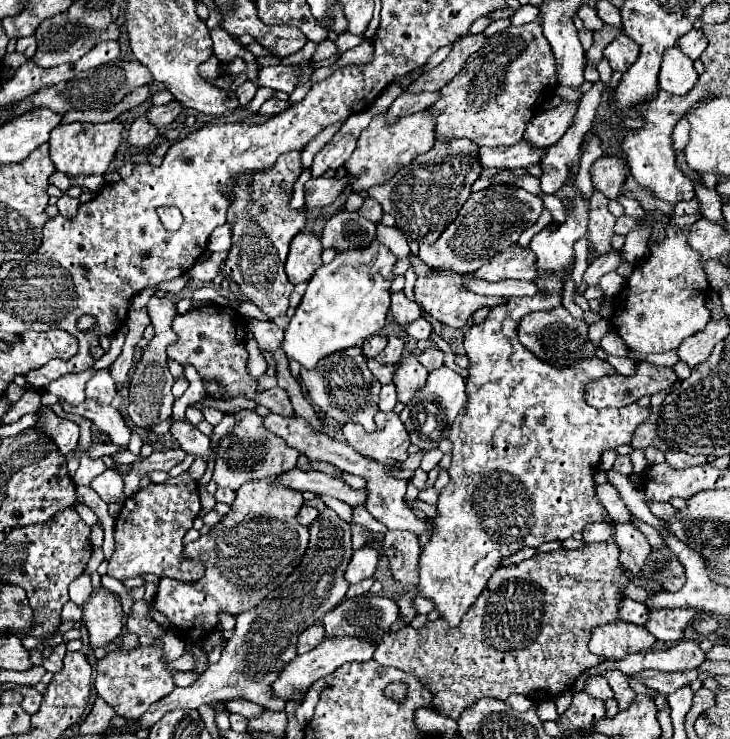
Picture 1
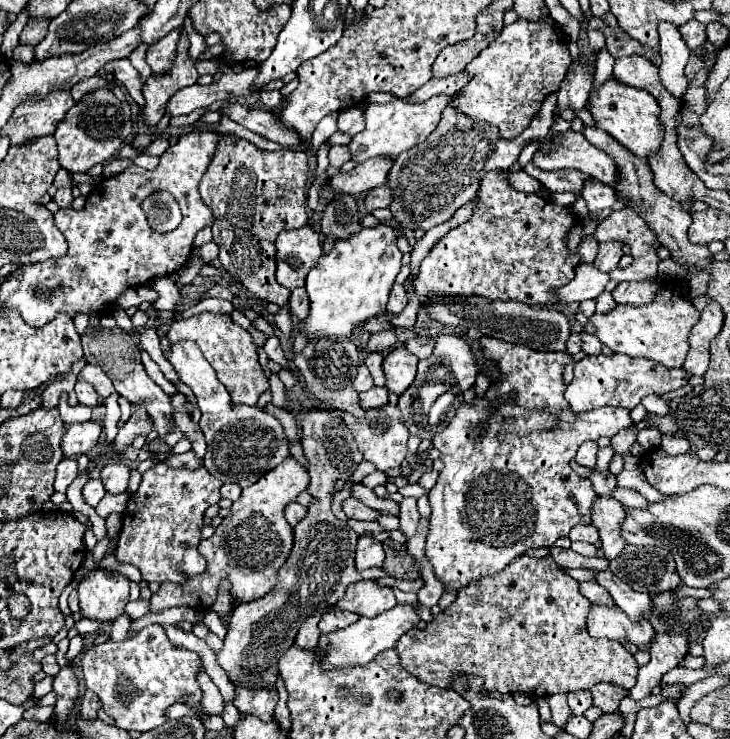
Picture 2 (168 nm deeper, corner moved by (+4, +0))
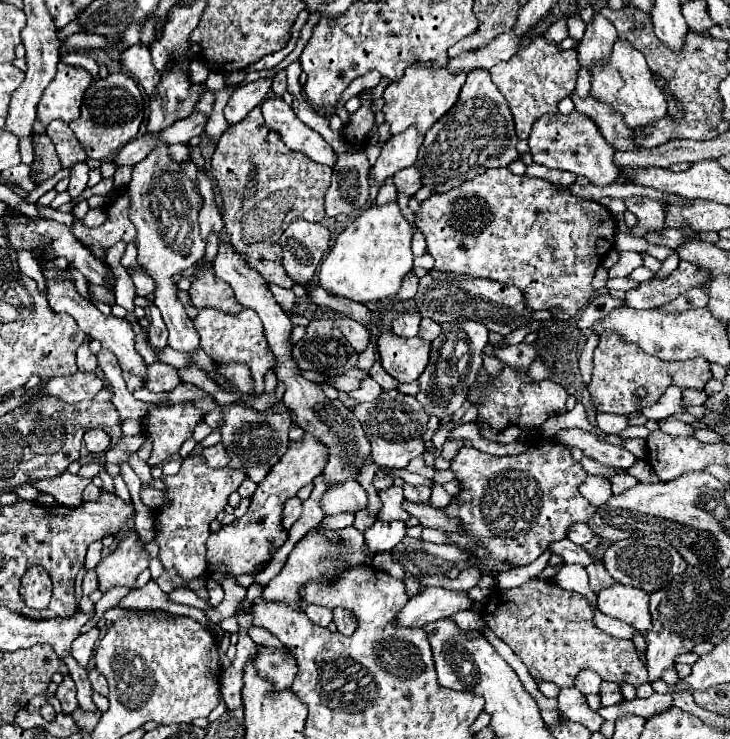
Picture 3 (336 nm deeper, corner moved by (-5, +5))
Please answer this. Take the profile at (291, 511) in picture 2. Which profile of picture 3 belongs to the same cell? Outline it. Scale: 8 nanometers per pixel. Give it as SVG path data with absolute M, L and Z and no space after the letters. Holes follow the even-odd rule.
M291 497L283 505L283 529L291 529L291 525L299 519L301 515L301 501L297 497Z

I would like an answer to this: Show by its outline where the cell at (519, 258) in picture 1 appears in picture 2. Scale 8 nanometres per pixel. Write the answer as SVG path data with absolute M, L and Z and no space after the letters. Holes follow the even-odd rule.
M488 172L478 188L480 202L476 204L470 222L450 230L444 238L436 242L430 254L422 260L420 272L414 278L414 292L420 306L426 308L432 300L448 296L482 296L490 300L516 300L524 304L554 304L556 298L550 294L552 288L564 286L574 278L574 268L578 264L578 254L570 254L564 246L570 228L580 222L572 208L554 206L552 200L538 198L536 194L526 194L514 190L504 174Z

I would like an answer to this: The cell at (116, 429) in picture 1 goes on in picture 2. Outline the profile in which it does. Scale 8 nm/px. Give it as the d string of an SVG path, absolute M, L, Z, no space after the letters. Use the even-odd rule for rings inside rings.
M78 380L76 382L76 396L78 396L78 402L80 404L84 404L84 406L88 406L92 410L96 410L98 404L100 404L96 390L88 382L84 382L84 380Z

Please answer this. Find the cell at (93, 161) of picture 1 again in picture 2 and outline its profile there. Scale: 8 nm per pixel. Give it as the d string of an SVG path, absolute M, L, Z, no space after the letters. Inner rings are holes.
M106 88L94 90L90 96L84 96L76 106L66 112L66 118L58 122L54 132L56 148L58 148L58 162L68 172L88 172L94 164L106 162L126 142L132 130L132 114L130 104L120 102L114 92Z

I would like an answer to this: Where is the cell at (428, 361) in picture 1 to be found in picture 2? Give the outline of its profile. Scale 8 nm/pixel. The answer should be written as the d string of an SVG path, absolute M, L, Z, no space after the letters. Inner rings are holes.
M416 336L406 342L406 348L410 352L414 352L414 356L418 356L420 360L426 360L428 354L432 354L432 350L434 350L434 340L428 336Z

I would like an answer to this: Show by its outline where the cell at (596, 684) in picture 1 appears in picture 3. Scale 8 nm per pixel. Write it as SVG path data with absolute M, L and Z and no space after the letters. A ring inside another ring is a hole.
M603 681L601 683L601 705L607 707L607 705L615 705L619 701L623 701L623 695L621 695L621 689L617 683L611 683L611 681Z

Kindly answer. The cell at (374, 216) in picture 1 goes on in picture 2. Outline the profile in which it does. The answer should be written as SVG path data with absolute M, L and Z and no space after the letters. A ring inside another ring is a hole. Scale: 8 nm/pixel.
M380 186L380 188L374 188L366 194L364 198L364 206L366 206L366 212L372 212L376 208L386 208L390 204L390 188L386 186Z

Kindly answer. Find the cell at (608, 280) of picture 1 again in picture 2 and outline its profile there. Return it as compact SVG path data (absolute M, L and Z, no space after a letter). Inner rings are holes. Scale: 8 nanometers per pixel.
M622 208L622 210L612 212L606 220L602 220L598 224L593 236L599 243L615 240L624 242L624 244L630 247L631 255L634 258L632 266L622 268L622 270L612 270L610 272L612 280L616 280L616 282L642 281L658 276L660 258L658 258L658 252L654 248L654 244L658 242L658 236L654 234L654 230L650 230L650 226L634 210Z

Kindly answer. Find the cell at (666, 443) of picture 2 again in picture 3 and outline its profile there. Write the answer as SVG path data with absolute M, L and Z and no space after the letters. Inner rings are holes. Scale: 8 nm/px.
M667 417L667 419L661 419L659 421L659 429L667 435L673 435L673 437L691 437L695 433L695 429L683 421L677 421L673 417Z

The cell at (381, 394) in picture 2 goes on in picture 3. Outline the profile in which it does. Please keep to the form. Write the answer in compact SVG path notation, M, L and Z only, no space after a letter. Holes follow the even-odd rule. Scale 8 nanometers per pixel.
M365 377L361 381L361 387L357 391L351 391L349 397L353 397L357 403L363 403L363 401L375 401L381 393L381 387L377 381L373 381L371 377Z

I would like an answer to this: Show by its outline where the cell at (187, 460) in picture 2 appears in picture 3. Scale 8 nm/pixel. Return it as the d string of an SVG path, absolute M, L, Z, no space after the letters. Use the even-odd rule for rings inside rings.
M217 443L217 445L213 445L213 447L203 449L201 455L203 455L203 459L205 459L205 463L207 463L209 467L225 467L227 461L229 461L227 449L225 449L223 443Z

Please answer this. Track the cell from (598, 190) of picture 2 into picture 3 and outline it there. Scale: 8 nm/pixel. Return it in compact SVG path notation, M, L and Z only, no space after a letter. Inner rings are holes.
M573 111L569 115L559 113L559 115L539 117L539 121L535 121L533 125L533 131L527 143L535 163L551 169L585 175L593 185L611 185L619 175L617 167L613 165L615 149L607 145L607 141L601 137L595 121L591 121L589 117L583 117L583 113L579 111Z

